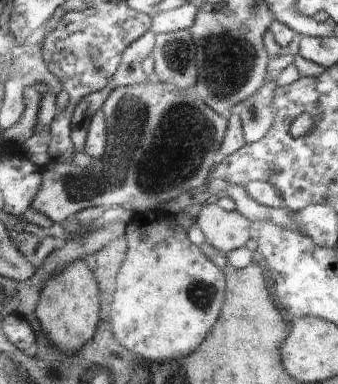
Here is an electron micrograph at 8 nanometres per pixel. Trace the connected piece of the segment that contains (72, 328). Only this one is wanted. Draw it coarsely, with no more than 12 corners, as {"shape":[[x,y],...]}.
{"shape":[[77,259],[44,284],[35,307],[51,347],[94,337],[99,287]]}

